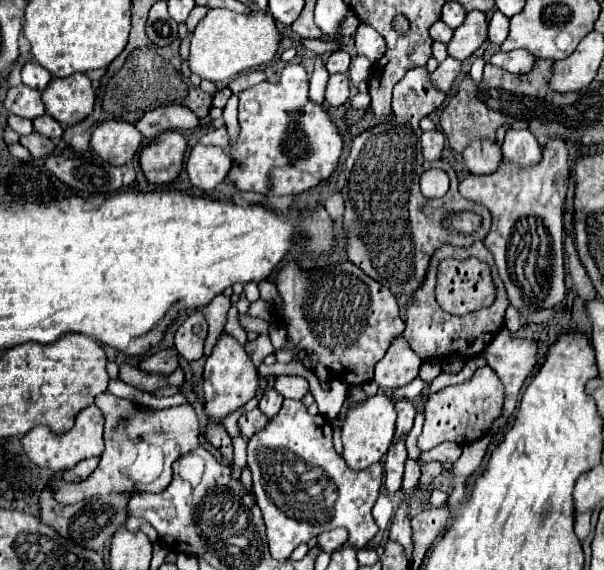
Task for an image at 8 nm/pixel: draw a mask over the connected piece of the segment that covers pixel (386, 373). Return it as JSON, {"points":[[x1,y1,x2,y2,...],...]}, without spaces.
{"points":[[397,334,391,340,391,346,385,352,385,356,377,362,373,380,385,390,399,388,409,384,413,378,417,378,419,366,421,366,421,360,419,356,415,356,415,352,411,352,407,338,403,334]]}

